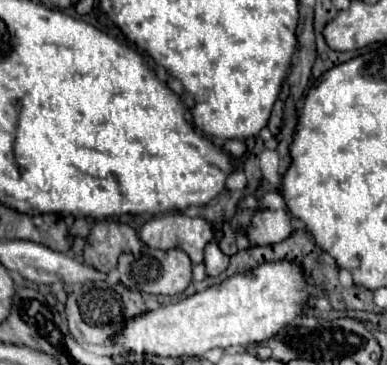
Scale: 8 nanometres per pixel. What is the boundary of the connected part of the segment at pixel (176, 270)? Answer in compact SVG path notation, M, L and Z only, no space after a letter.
M147 244L141 246L139 254L125 252L119 256L117 270L121 274L121 282L133 290L137 288L139 292L147 294L181 294L189 284L191 284L191 260L183 250L155 250L149 248Z

